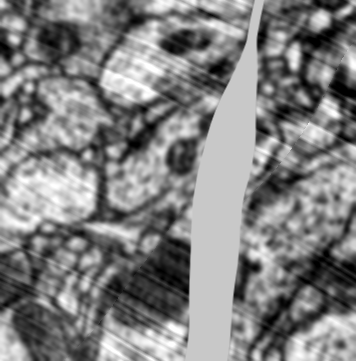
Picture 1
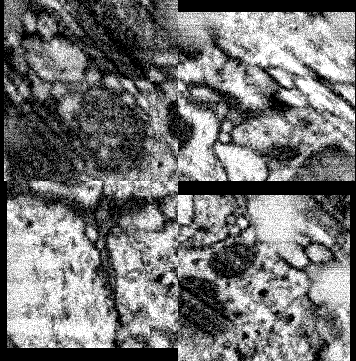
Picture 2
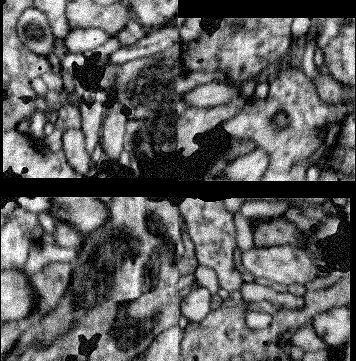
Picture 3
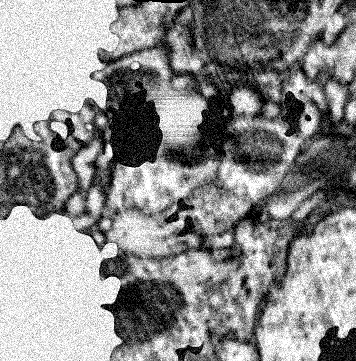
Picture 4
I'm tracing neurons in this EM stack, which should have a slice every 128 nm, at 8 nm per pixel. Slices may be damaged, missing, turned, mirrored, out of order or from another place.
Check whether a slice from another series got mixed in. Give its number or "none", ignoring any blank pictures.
3

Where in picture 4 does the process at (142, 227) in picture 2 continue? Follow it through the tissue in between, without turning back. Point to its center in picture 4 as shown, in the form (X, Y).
(225, 241)

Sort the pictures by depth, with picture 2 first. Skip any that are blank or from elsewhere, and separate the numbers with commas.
2, 4, 1

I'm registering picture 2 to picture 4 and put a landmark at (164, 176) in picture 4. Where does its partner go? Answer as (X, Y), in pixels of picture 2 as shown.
(182, 168)

